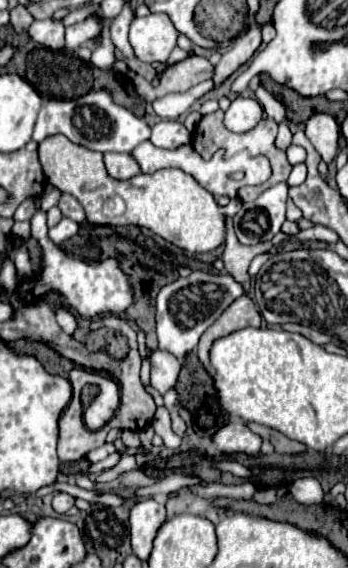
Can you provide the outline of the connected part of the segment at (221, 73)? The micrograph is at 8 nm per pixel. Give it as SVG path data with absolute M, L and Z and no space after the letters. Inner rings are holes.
M252 26L248 28L244 34L236 36L234 38L234 44L228 52L222 54L222 60L218 62L216 66L216 72L214 72L214 84L218 86L222 80L226 80L240 64L244 64L246 60L252 58L252 54L256 52L256 48L262 44L262 38L260 38L260 28Z

